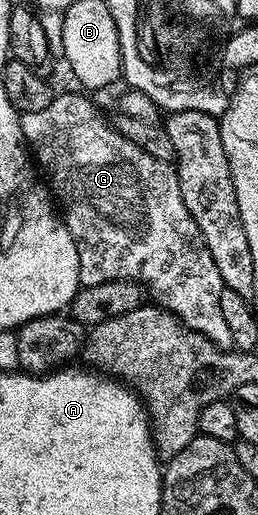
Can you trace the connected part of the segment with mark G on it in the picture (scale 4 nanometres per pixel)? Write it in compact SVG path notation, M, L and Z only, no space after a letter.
M56 94L45 109L21 115L26 146L38 166L47 170L51 178L50 190L61 207L63 202L65 222L71 230L71 236L75 238L79 254L80 284L88 287L114 279L131 279L142 285L146 294L155 298L152 300L158 306L173 312L186 327L209 337L209 341L221 348L230 348L229 329L221 313L221 293L224 289L221 273L217 273L217 265L213 265L213 257L209 257L209 249L197 221L193 221L189 209L185 209L174 166L145 153L143 147L125 138L86 99L86 94L80 94Z

